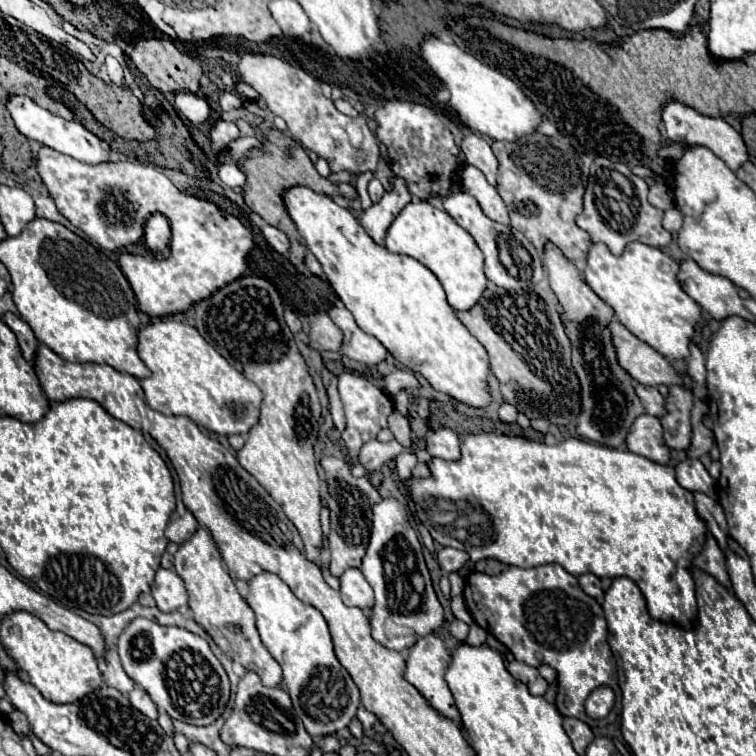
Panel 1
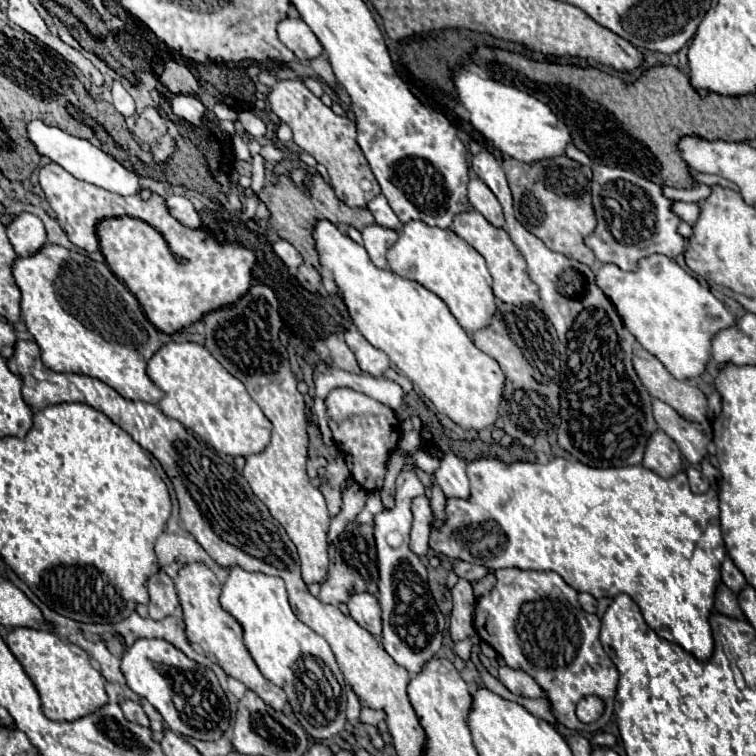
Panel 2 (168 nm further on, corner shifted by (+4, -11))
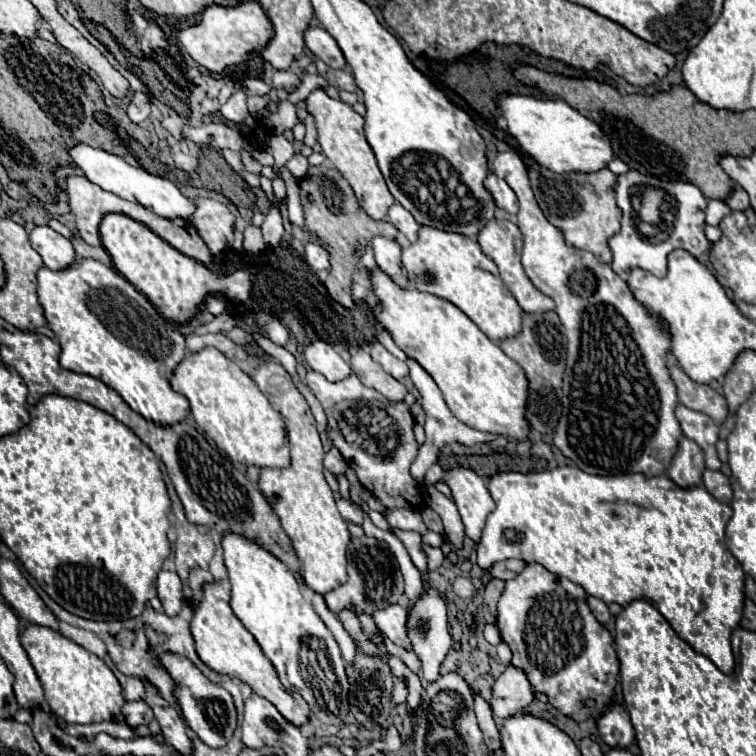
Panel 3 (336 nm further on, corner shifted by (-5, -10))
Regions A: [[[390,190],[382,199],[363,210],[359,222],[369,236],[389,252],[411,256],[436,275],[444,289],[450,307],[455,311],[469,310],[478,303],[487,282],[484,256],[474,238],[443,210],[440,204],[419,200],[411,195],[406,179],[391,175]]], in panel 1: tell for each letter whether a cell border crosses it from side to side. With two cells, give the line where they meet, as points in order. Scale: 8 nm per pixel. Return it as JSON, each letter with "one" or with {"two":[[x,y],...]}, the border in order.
{"A":{"two":[[413,196],[387,227],[383,240],[384,244]]}}

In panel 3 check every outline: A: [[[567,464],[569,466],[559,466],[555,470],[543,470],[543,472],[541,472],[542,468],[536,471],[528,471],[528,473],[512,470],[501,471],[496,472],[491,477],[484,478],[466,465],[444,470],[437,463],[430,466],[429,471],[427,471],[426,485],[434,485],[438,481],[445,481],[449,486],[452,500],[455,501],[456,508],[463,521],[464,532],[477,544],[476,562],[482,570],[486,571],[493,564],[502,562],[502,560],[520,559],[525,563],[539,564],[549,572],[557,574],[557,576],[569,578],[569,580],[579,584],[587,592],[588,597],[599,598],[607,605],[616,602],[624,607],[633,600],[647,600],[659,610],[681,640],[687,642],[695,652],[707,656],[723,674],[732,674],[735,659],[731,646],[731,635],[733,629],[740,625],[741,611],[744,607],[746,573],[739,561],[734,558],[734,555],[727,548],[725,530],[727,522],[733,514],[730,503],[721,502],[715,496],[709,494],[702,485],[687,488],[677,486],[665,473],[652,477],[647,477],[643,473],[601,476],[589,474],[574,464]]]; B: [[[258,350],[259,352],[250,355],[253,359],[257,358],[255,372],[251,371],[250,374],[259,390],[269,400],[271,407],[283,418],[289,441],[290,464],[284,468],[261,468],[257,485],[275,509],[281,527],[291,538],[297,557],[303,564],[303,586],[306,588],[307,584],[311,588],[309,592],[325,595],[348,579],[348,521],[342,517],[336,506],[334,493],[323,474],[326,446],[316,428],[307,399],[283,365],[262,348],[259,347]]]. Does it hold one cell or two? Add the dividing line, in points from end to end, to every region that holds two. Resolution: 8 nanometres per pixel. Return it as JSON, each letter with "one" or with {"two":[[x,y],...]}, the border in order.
{"A":{"two":[[485,478],[486,488],[495,506],[486,516],[476,543]]},"B":"one"}

